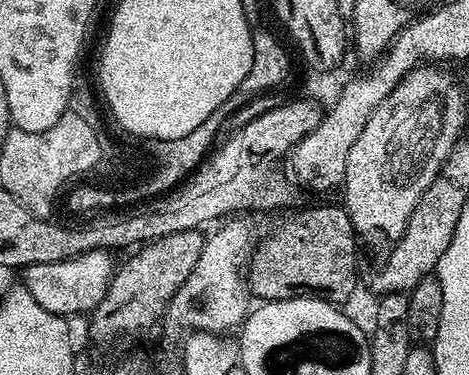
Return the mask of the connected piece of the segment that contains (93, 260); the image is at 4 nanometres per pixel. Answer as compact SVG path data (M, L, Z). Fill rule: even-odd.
M94 250L73 260L62 262L46 262L48 268L23 269L22 287L30 290L34 302L42 306L42 310L53 312L65 318L72 318L75 312L91 313L102 302L102 298L108 293L108 287L112 281L114 263L112 264L113 253L108 250Z

